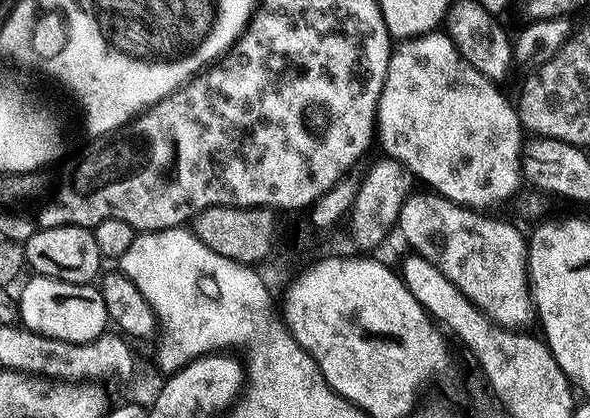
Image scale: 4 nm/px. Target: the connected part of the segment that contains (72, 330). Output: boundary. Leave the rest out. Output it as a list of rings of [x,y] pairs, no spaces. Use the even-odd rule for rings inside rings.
[[[29,277],[18,296],[18,318],[28,330],[67,342],[93,342],[109,329],[110,321],[101,291],[92,284],[74,284],[53,278]]]

